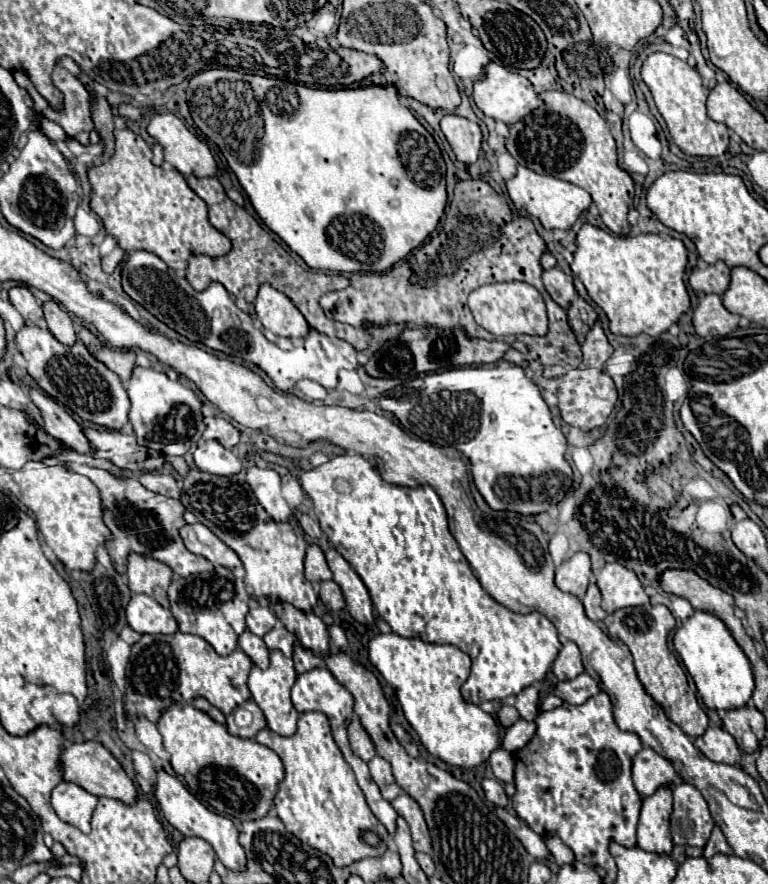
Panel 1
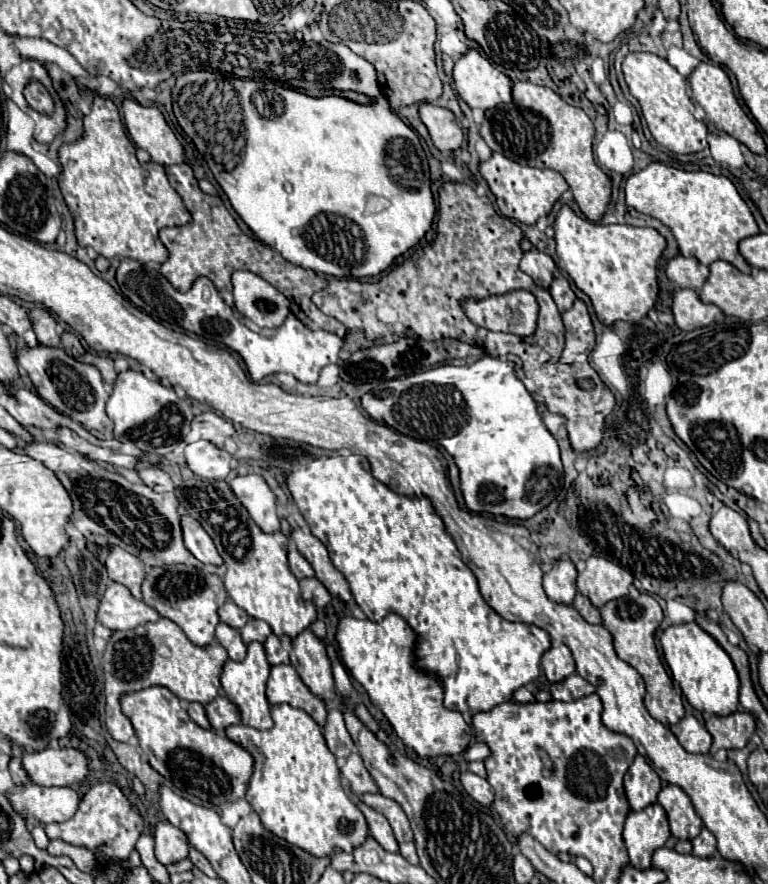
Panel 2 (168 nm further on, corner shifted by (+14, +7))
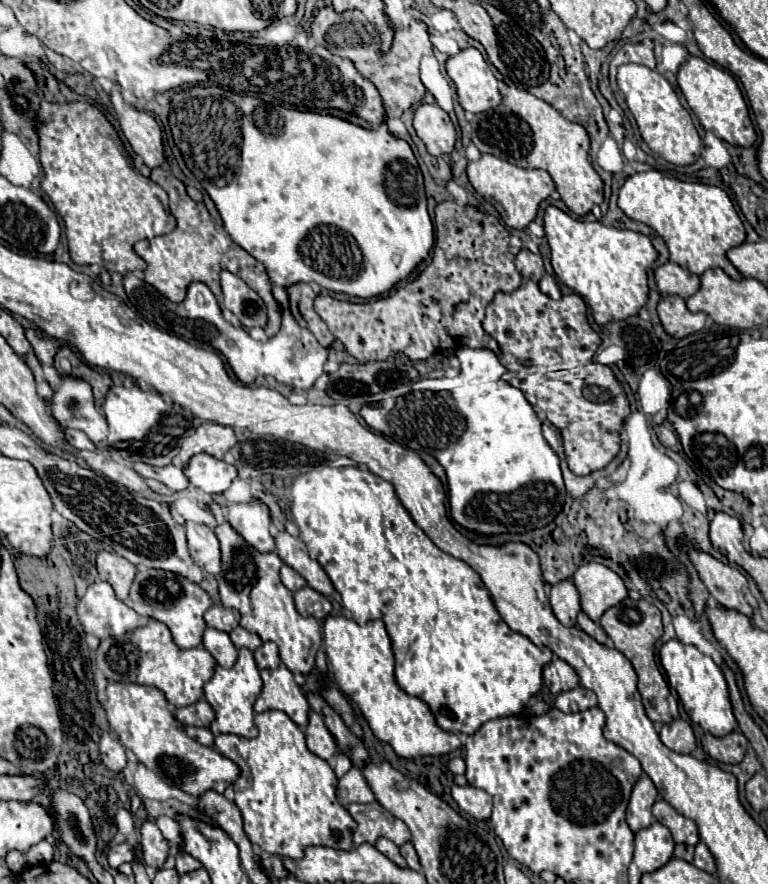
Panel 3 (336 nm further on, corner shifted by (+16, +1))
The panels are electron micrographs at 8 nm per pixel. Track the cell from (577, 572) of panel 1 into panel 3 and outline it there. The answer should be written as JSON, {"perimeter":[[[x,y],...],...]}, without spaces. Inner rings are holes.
{"perimeter":[[[562,580],[552,586],[550,606],[554,610],[554,616],[564,626],[576,624],[576,614],[580,612],[580,596],[578,596],[578,590],[572,580]]]}

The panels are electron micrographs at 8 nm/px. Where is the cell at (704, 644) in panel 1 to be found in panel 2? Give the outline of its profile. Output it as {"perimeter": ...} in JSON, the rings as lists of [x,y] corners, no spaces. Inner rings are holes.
{"perimeter":[[[696,622],[670,626],[664,630],[662,638],[664,660],[672,672],[672,680],[680,684],[682,694],[698,712],[708,712],[716,716],[728,716],[738,710],[738,688],[740,680],[734,670],[730,656],[718,646],[718,642],[706,634]]]}

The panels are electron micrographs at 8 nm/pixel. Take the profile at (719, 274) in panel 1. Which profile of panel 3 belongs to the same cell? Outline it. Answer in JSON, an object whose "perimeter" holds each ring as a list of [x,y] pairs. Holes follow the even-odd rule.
{"perimeter":[[[666,262],[660,268],[656,268],[654,278],[662,294],[676,294],[682,298],[690,298],[700,288],[700,276],[692,274],[690,270],[674,262]]]}

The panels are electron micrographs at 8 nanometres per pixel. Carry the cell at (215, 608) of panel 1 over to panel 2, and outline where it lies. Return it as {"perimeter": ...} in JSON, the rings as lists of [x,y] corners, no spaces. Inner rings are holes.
{"perimeter":[[[170,564],[150,568],[142,582],[142,600],[160,616],[176,622],[192,644],[208,646],[214,640],[214,628],[220,622],[218,608],[226,602],[226,590],[216,574],[186,564]]]}

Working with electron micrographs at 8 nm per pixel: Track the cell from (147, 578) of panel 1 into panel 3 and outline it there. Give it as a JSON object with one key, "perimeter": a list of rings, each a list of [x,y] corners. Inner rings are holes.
{"perimeter":[[[100,552],[98,554],[98,560],[96,560],[96,568],[98,568],[98,574],[100,574],[100,580],[104,582],[110,582],[116,596],[130,604],[130,586],[136,578],[136,566],[132,562],[128,562],[126,558],[118,556],[116,552]]]}

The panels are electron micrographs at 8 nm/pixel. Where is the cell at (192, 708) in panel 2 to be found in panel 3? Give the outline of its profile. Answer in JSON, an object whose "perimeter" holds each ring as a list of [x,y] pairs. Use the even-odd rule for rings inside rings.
{"perimeter":[[[186,726],[188,736],[192,736],[194,740],[198,740],[204,746],[212,746],[214,744],[214,734],[208,728],[198,728],[198,726]]]}

